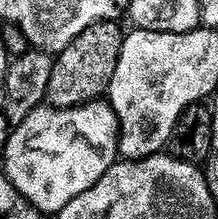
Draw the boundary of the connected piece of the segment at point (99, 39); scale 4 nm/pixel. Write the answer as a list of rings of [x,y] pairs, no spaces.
[[[115,21],[92,24],[76,35],[63,50],[55,53],[47,95],[53,105],[71,108],[105,95],[110,78],[114,76],[114,66],[118,62],[120,43],[123,40],[122,30],[117,26]]]

